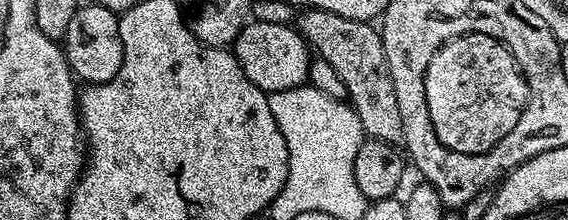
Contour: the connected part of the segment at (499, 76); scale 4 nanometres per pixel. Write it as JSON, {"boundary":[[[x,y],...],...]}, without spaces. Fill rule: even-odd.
{"boundary":[[[467,32],[451,39],[430,59],[425,95],[438,140],[453,152],[483,155],[511,134],[527,105],[530,91],[506,44],[488,34]]]}

